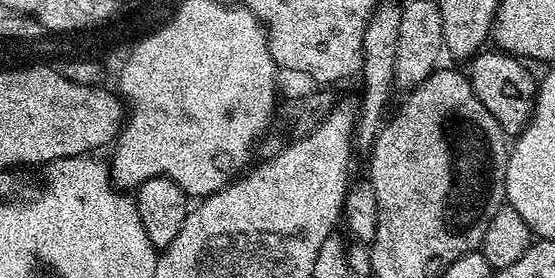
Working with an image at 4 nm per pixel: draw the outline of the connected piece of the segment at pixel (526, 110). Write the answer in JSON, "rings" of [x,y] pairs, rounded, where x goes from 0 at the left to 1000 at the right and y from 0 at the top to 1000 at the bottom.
{"rings":[[[876,173],[845,212],[843,237],[843,277],[858,345],[865,345],[865,374],[872,374],[872,388],[894,417],[894,446],[901,446],[914,489],[939,482],[955,439],[966,349],[966,281],[955,270],[948,241],[953,234],[928,198]]]}

